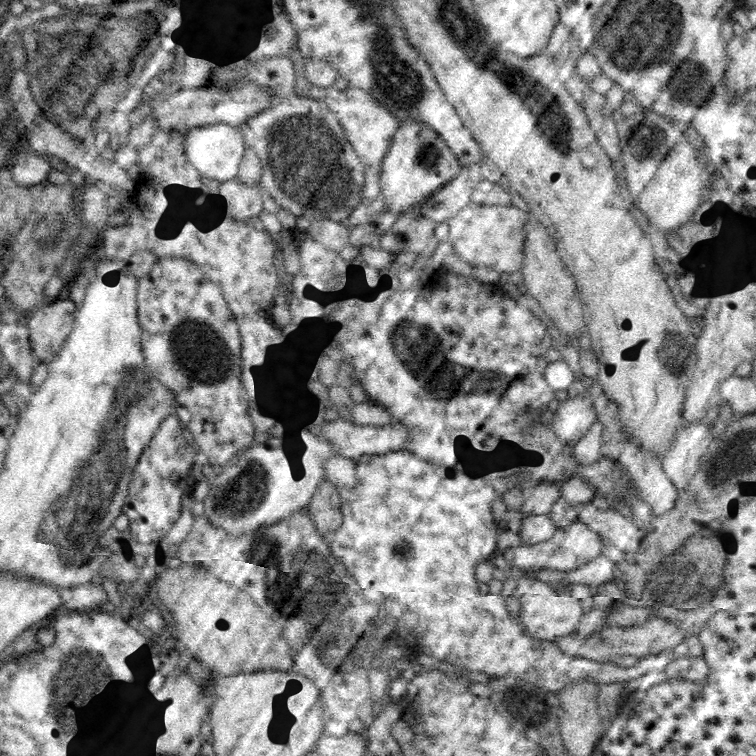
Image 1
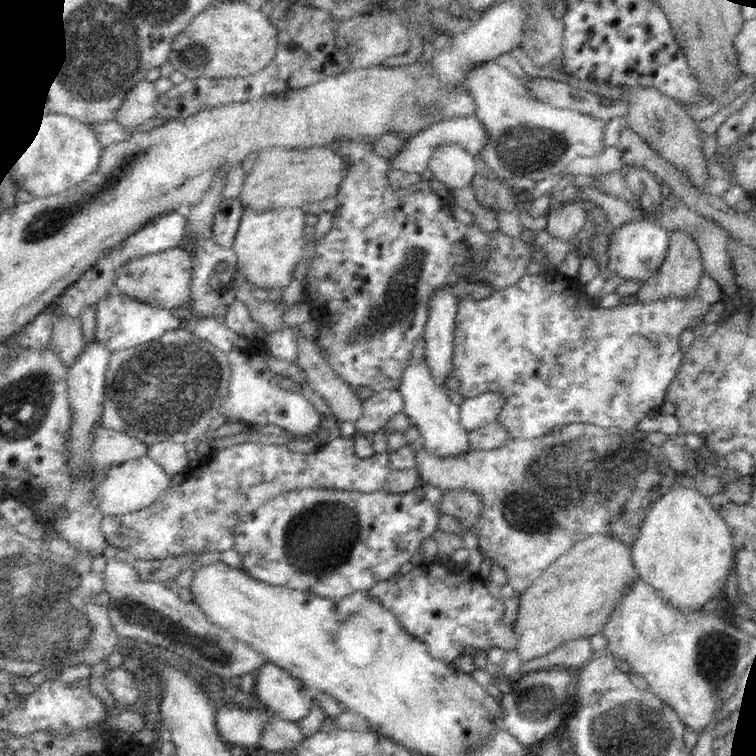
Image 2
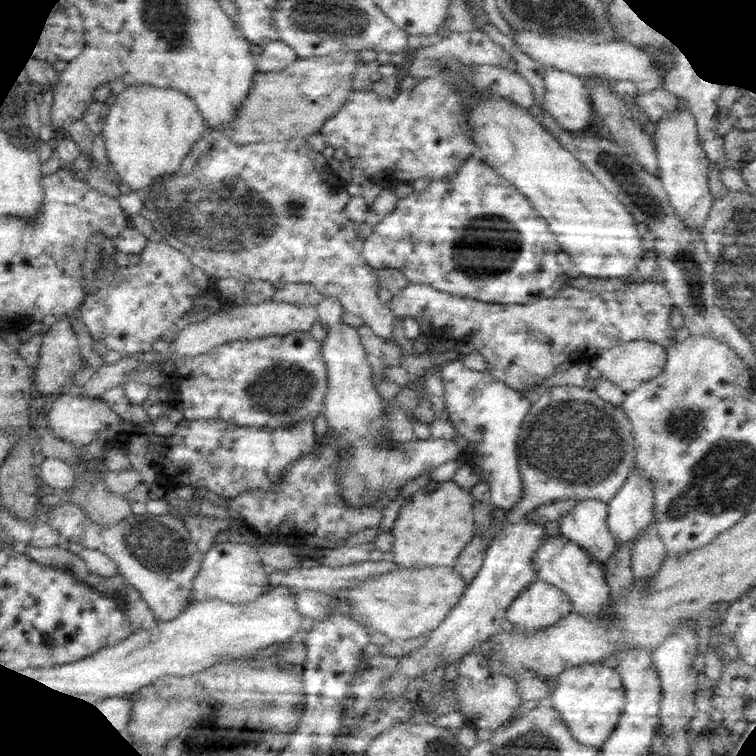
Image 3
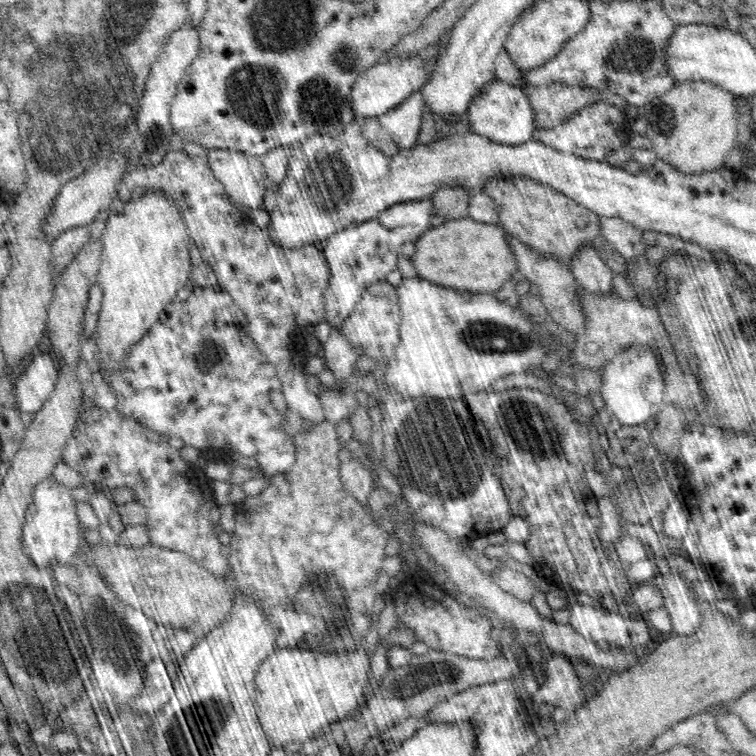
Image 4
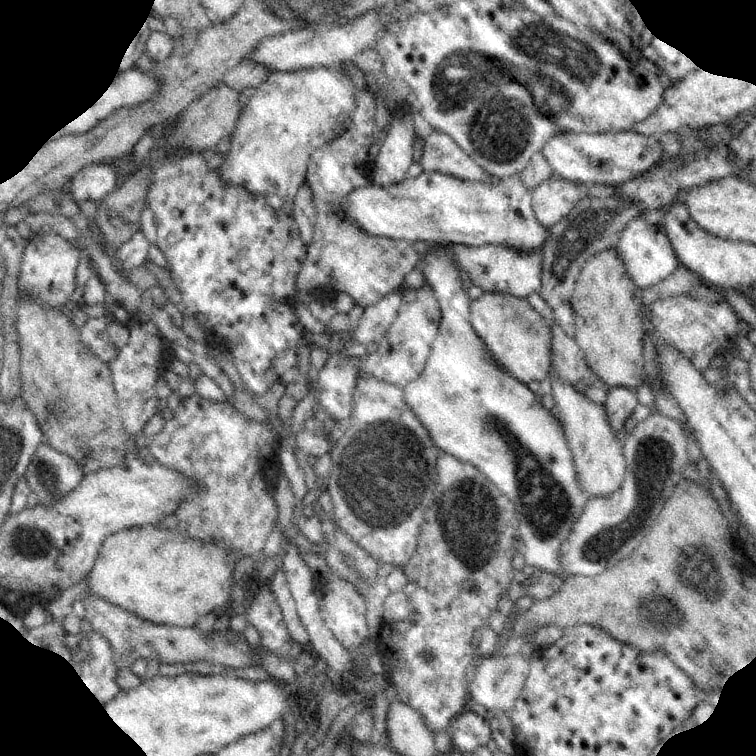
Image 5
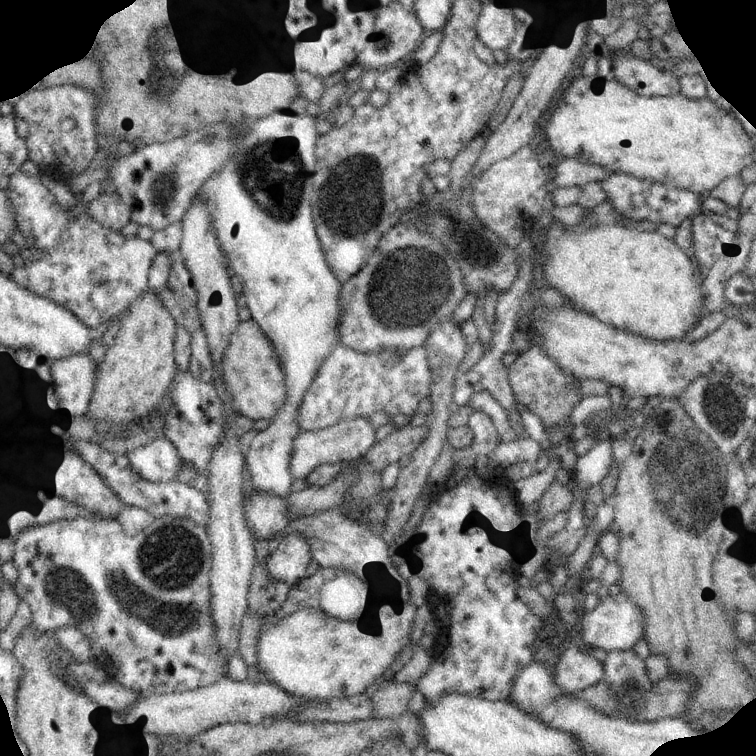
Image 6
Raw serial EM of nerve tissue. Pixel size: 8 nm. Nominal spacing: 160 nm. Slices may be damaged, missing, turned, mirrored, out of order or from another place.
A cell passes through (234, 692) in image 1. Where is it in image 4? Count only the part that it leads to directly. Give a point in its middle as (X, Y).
(296, 694)

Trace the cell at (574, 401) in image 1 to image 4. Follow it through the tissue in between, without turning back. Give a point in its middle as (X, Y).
(631, 383)

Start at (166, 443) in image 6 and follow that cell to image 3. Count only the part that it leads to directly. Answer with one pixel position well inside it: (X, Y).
(586, 523)

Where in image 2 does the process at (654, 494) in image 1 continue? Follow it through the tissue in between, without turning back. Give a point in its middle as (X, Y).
(471, 134)

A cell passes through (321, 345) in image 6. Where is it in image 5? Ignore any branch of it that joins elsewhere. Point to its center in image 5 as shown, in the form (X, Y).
(474, 410)

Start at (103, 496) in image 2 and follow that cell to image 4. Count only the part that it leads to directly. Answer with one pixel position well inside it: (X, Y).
(242, 176)

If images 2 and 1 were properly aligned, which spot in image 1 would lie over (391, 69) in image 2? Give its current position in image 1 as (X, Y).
(673, 329)

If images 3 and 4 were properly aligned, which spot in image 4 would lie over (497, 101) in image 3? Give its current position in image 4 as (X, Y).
(80, 423)

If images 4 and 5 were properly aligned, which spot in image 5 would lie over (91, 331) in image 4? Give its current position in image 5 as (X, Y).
(183, 163)

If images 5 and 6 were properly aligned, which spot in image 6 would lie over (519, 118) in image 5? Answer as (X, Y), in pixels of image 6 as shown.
(144, 558)

